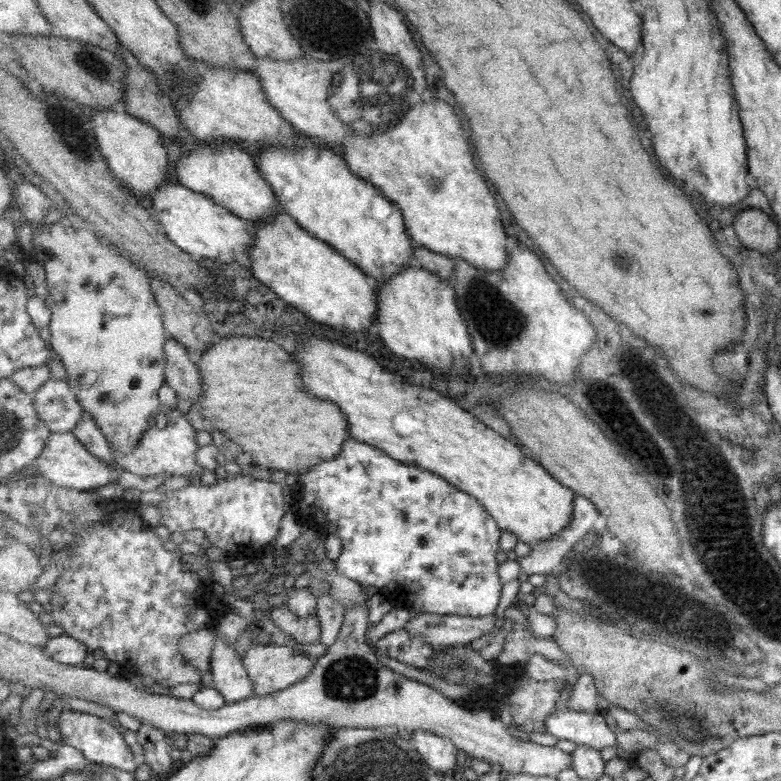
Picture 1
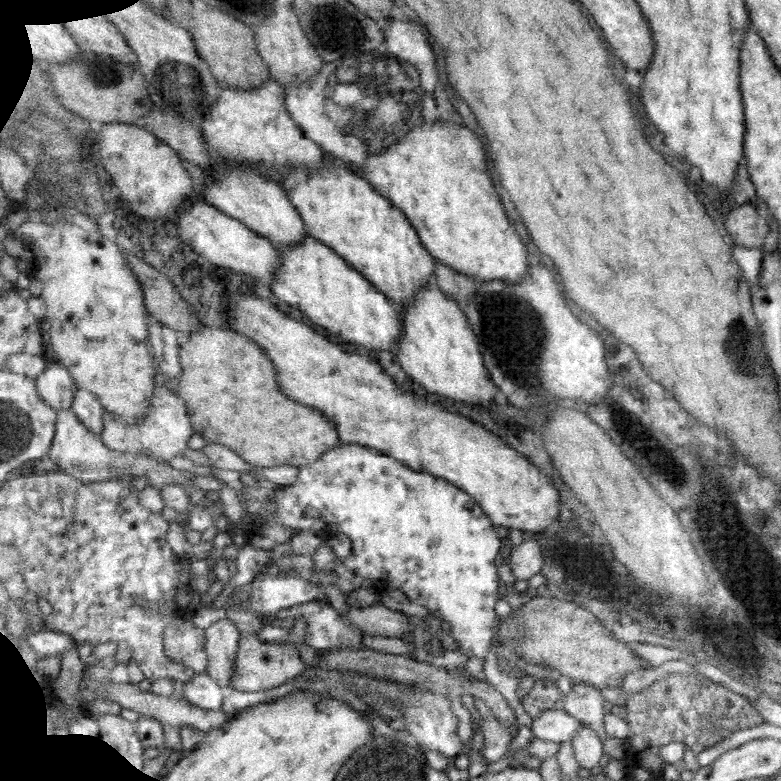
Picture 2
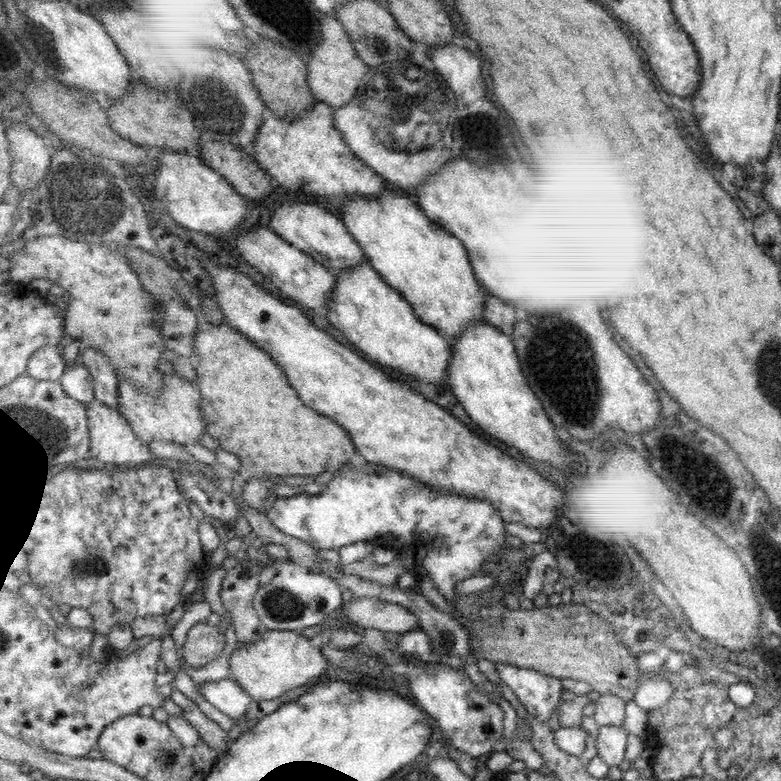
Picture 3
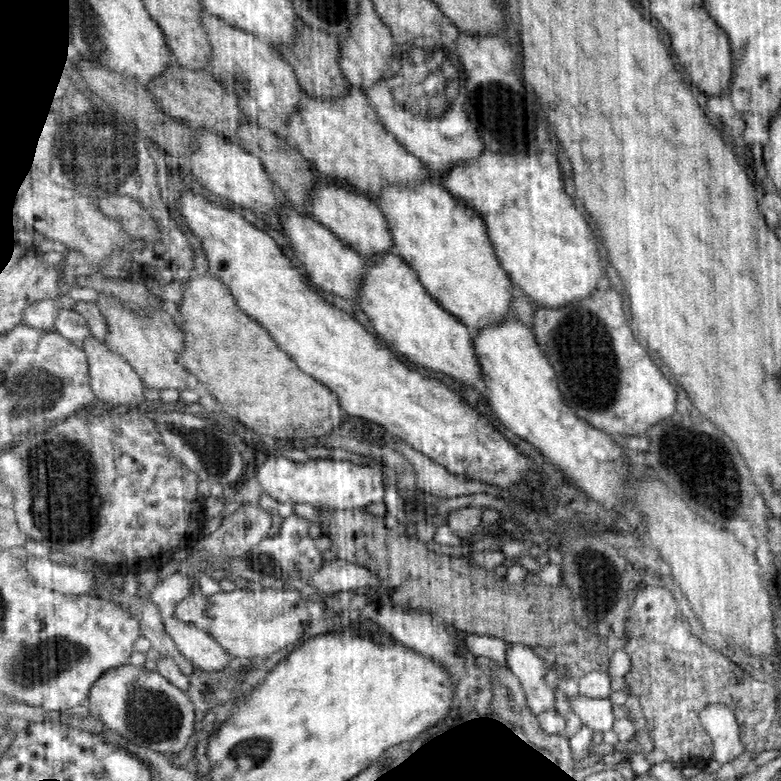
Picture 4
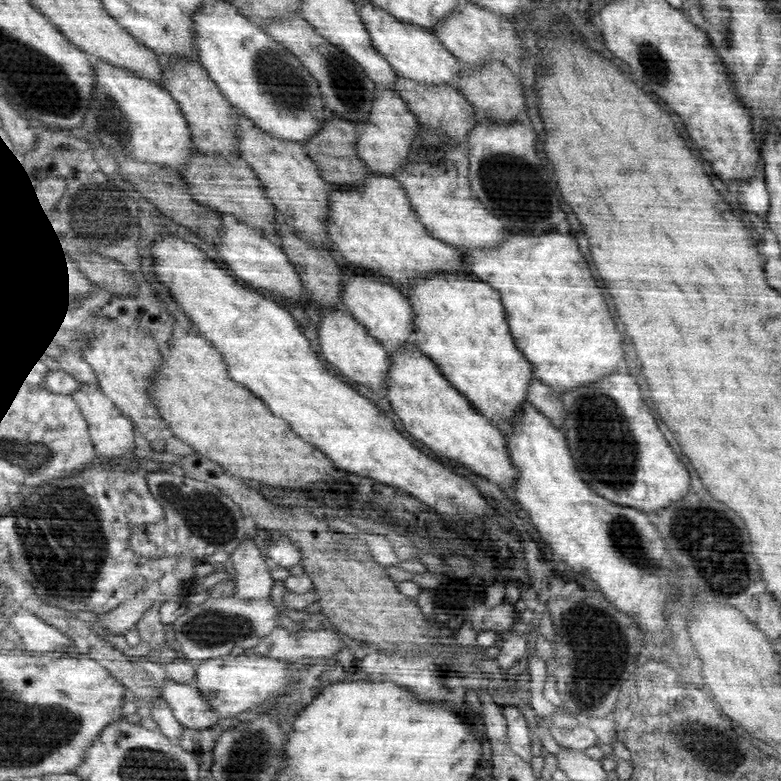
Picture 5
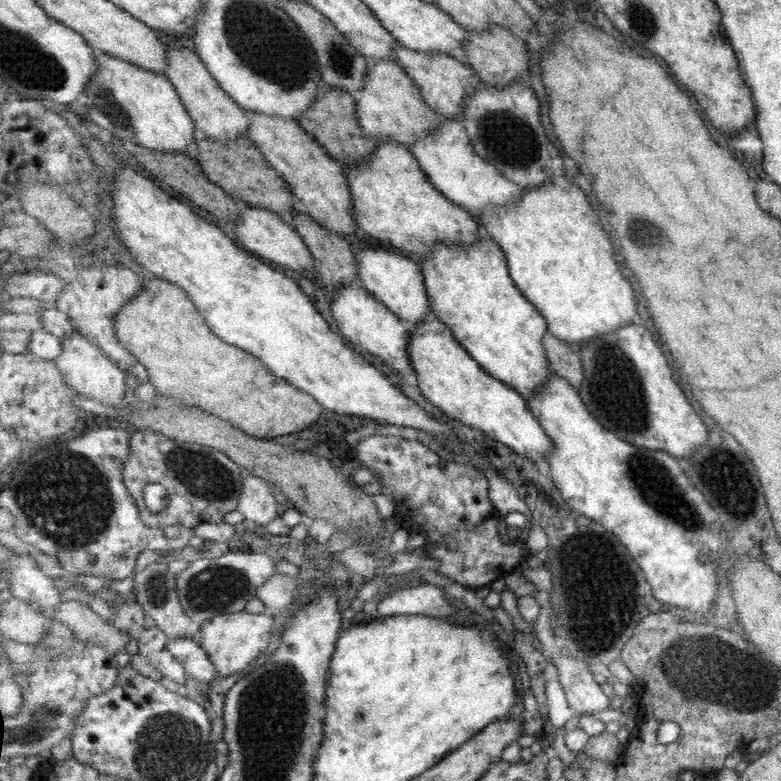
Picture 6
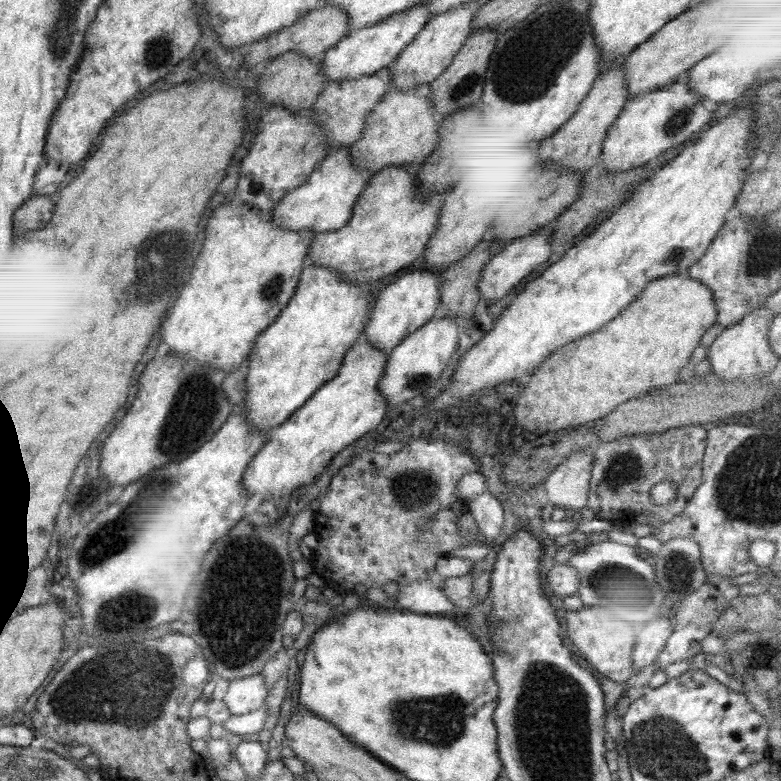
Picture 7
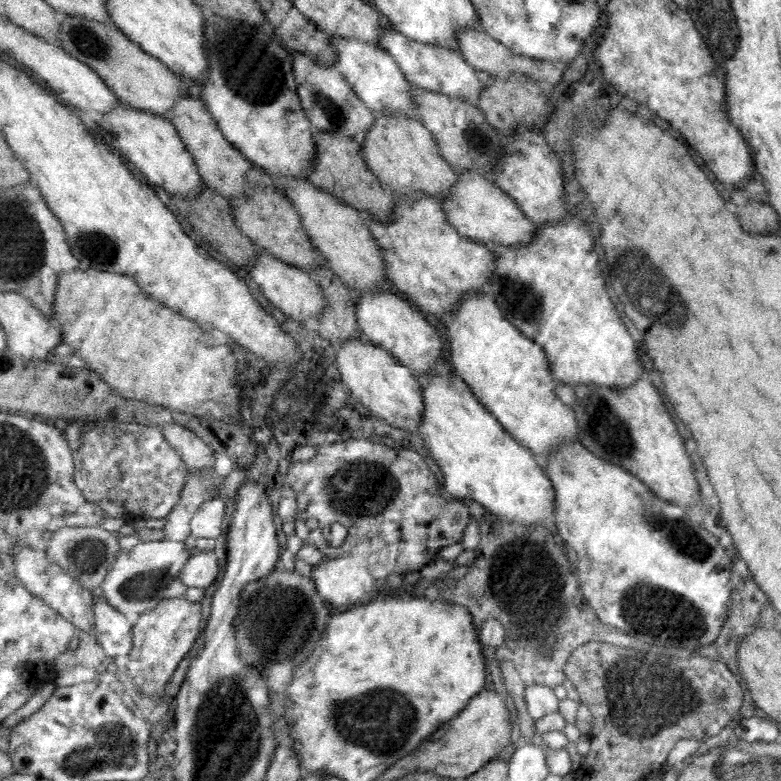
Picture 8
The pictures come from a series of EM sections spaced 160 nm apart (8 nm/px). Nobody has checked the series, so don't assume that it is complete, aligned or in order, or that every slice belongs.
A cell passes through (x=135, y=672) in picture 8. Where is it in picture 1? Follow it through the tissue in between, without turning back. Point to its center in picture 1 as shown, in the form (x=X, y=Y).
(x=274, y=668)

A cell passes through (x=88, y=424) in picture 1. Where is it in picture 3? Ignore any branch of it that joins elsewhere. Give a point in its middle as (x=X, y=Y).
(x=107, y=382)

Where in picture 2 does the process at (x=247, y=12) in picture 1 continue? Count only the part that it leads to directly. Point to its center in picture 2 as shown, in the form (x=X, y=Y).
(x=293, y=60)

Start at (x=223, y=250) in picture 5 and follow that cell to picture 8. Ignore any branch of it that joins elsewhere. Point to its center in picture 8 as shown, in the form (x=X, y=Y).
(x=298, y=294)

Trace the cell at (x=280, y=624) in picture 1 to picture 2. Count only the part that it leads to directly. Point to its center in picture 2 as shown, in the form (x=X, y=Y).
(x=325, y=629)

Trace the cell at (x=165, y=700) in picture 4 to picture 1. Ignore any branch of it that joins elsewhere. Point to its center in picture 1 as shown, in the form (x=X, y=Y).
(x=101, y=742)

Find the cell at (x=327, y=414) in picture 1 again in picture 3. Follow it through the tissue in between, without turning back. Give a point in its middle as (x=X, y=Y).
(x=249, y=408)

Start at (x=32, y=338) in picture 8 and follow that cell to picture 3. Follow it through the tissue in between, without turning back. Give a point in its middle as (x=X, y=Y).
(x=114, y=440)

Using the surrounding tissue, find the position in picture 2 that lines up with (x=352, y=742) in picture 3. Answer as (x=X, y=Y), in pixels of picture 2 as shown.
(x=323, y=734)

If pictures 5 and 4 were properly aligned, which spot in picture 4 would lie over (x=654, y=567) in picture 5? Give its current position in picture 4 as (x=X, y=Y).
(x=651, y=500)

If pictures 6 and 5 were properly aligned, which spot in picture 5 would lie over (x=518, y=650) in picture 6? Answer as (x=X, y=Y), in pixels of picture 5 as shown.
(x=500, y=707)

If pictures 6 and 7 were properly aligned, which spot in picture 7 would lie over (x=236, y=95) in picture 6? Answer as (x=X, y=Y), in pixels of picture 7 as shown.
(x=576, y=97)

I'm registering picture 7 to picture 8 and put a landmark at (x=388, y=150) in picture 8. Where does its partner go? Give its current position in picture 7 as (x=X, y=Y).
(x=392, y=150)

